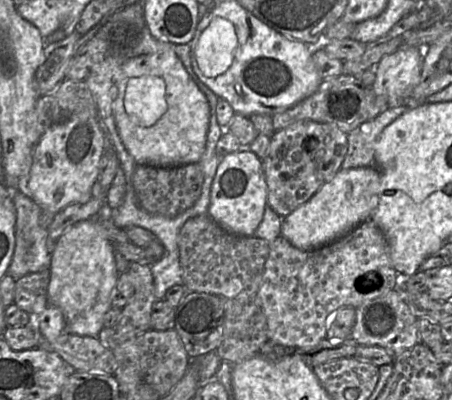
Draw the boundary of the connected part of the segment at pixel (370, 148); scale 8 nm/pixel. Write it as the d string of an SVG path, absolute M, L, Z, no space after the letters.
M408 102L394 108L387 108L373 119L367 120L349 132L347 153L341 168L376 166L375 142L382 131L412 105L413 102Z

